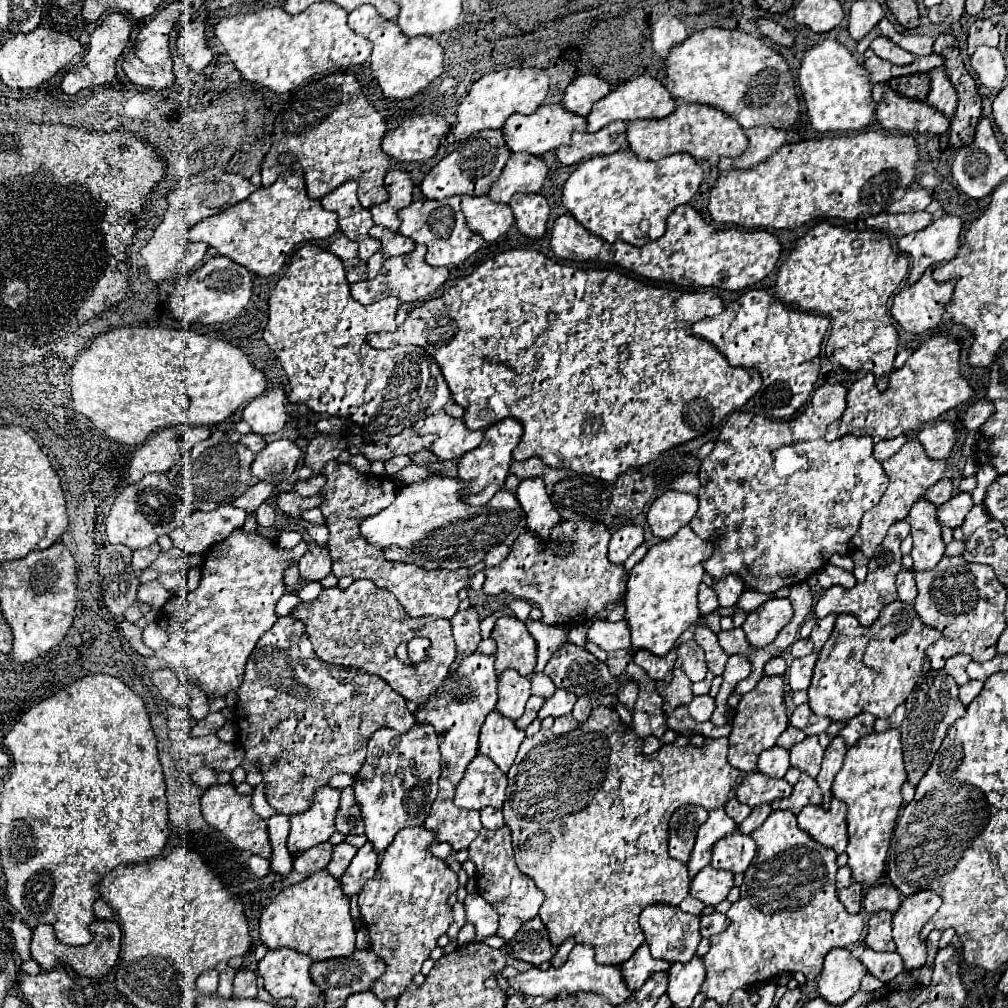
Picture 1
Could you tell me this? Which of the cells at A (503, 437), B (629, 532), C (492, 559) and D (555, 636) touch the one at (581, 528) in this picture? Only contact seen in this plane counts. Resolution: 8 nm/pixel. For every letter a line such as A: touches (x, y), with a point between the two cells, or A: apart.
A: apart
B: touches (608, 550)
C: touches (501, 561)
D: touches (553, 624)

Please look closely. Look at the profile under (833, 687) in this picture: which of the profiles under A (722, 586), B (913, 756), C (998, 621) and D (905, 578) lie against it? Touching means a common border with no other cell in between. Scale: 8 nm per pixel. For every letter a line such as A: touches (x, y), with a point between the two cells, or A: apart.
A: apart
B: touches (918, 679)
C: touches (927, 626)
D: touches (905, 602)

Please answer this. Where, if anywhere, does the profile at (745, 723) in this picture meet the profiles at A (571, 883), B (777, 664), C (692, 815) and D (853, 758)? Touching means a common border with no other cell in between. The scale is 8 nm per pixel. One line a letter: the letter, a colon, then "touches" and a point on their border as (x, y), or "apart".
A: touches (729, 761)
B: touches (773, 675)
C: apart
D: apart

